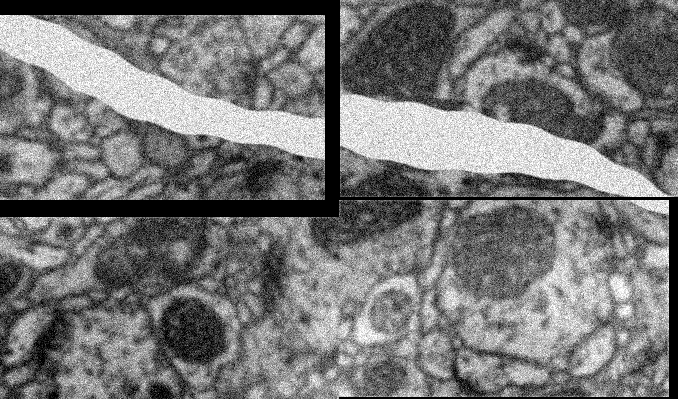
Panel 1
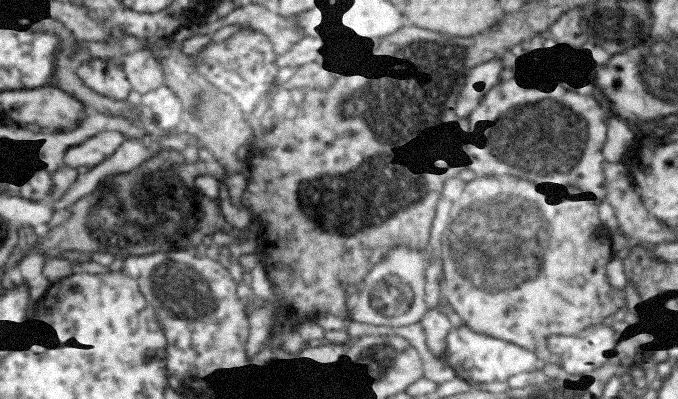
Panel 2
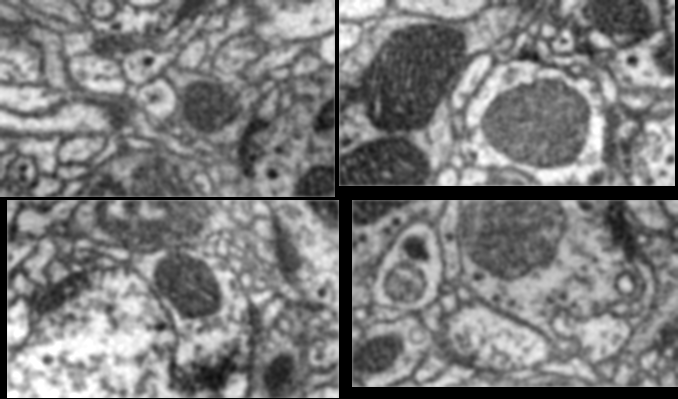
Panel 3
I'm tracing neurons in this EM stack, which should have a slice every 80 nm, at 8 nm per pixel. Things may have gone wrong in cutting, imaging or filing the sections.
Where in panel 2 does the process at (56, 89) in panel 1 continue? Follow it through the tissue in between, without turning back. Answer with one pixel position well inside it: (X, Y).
(77, 20)

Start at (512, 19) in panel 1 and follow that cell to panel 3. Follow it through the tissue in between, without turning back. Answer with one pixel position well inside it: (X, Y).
(480, 66)

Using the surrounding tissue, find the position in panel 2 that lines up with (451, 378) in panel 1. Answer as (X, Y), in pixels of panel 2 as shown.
(449, 364)

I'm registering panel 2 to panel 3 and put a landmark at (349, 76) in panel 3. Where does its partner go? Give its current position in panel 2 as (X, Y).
(352, 90)

